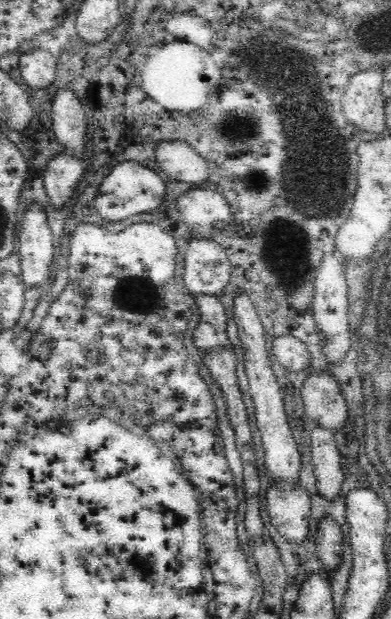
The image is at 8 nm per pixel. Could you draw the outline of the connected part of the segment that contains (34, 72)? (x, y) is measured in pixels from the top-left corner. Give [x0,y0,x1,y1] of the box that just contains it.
[18,48,57,89]

